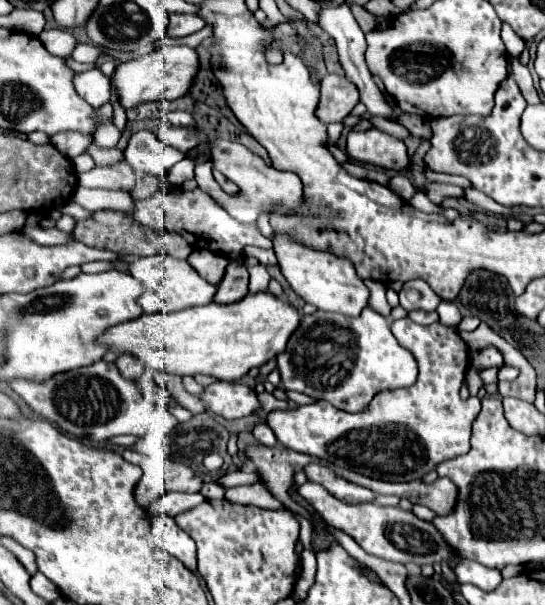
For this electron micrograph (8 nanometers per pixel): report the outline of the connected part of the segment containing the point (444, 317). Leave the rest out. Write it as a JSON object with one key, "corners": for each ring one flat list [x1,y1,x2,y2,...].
{"corners":[[441,301,437,313,439,313,439,321,447,327,457,327,461,323,462,315,453,301]]}

